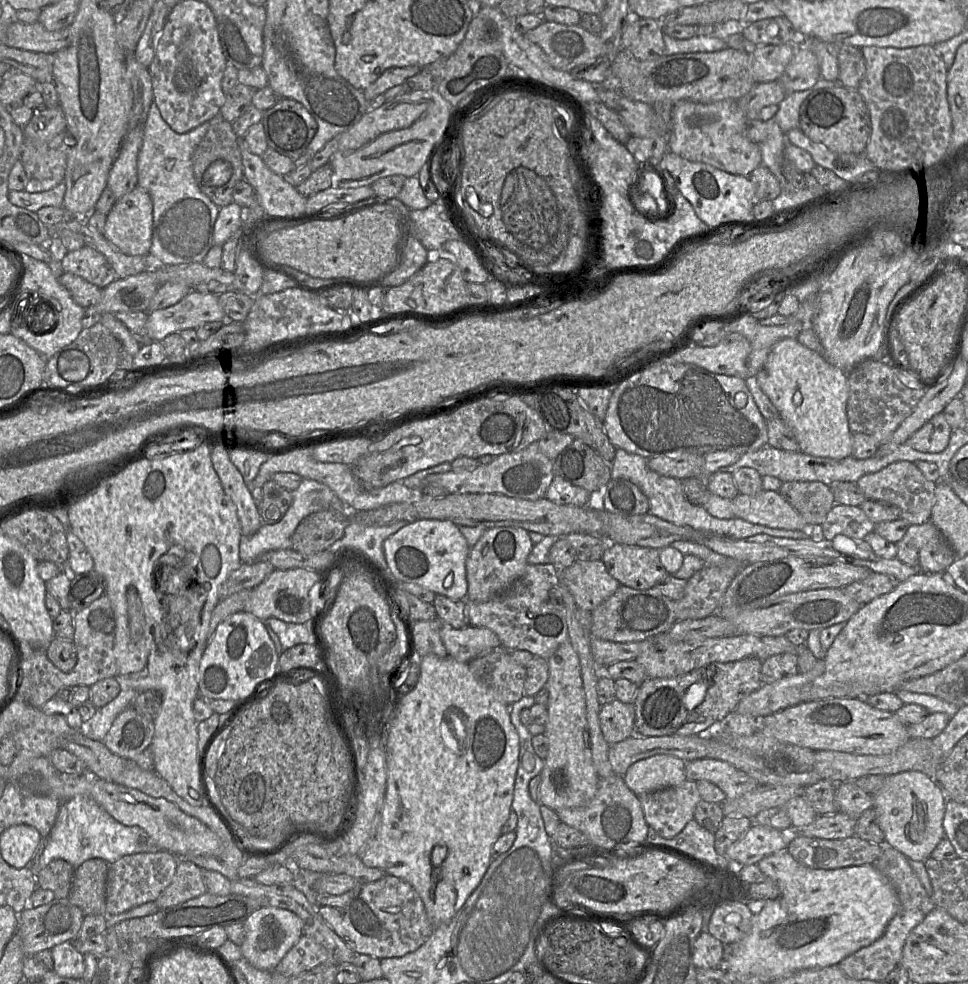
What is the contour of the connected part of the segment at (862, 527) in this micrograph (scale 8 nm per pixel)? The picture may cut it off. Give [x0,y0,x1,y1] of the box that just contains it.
[816,503,875,541]

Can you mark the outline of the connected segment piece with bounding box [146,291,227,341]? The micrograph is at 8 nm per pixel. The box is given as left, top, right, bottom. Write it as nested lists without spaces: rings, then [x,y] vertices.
[[[190,291],[178,303],[148,312],[146,328],[152,341],[161,341],[171,333],[196,329],[207,322],[226,322],[226,314],[218,302],[218,295]]]

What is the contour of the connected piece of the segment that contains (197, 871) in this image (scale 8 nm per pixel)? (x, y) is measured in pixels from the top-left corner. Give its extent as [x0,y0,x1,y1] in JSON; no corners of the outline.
[155,860,207,909]

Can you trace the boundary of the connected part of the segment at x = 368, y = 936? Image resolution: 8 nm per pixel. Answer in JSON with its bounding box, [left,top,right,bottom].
[316,874,434,959]

